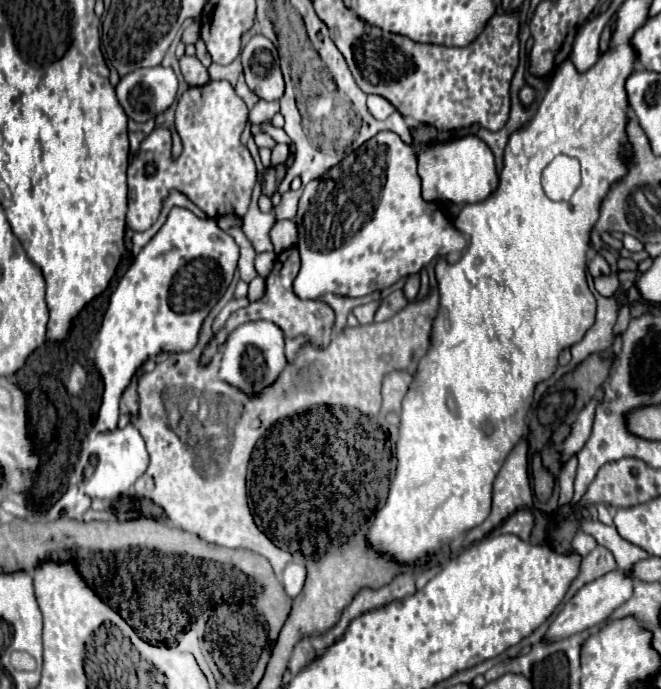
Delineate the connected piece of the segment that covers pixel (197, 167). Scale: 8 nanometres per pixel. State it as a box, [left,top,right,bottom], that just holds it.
[126,80,256,232]

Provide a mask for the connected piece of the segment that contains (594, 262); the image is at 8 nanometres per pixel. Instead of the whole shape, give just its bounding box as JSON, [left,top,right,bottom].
[588,254,610,278]

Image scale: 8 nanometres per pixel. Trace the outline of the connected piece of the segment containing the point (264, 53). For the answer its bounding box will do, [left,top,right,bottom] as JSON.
[242,34,284,100]

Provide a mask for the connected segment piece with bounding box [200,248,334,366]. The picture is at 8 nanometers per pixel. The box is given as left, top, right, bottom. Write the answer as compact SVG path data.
M288 248L284 250L282 254L278 254L276 258L276 264L272 268L272 272L268 274L266 278L266 292L260 300L256 302L250 302L246 308L240 308L236 312L230 314L230 318L226 320L224 328L220 328L218 334L212 336L212 340L206 344L202 356L200 356L200 364L210 364L214 354L222 348L226 336L240 324L244 322L250 322L250 320L270 320L274 324L278 324L284 334L288 338L296 338L296 336L306 336L308 342L314 346L314 348L326 348L330 344L330 334L332 334L332 326L334 326L334 312L328 304L320 302L320 300L300 300L294 292L292 292L292 282L296 278L300 270L300 256L298 256L298 250L296 248Z

